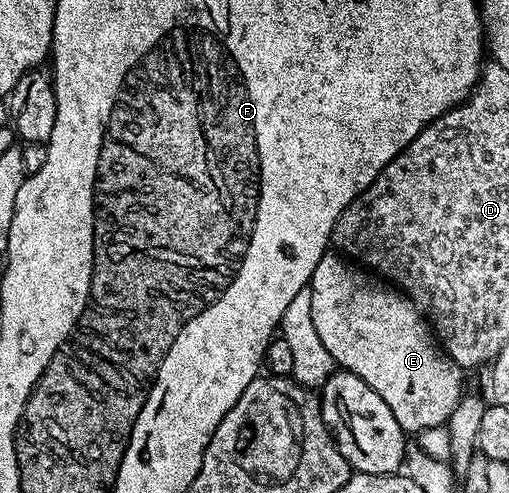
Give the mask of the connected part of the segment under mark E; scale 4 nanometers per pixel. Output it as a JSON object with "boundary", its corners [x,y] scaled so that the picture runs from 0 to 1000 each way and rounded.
{"boundary":[[[640,513],[627,538],[619,538],[605,582],[611,590],[611,645],[637,706],[650,716],[668,751],[705,765],[723,785],[737,789],[752,813],[760,813],[790,874],[817,878],[880,860],[886,838],[894,838],[894,822],[902,822],[916,791],[906,771],[910,748],[866,710],[835,641],[819,629],[802,598],[758,578],[723,548],[662,513]]]}

